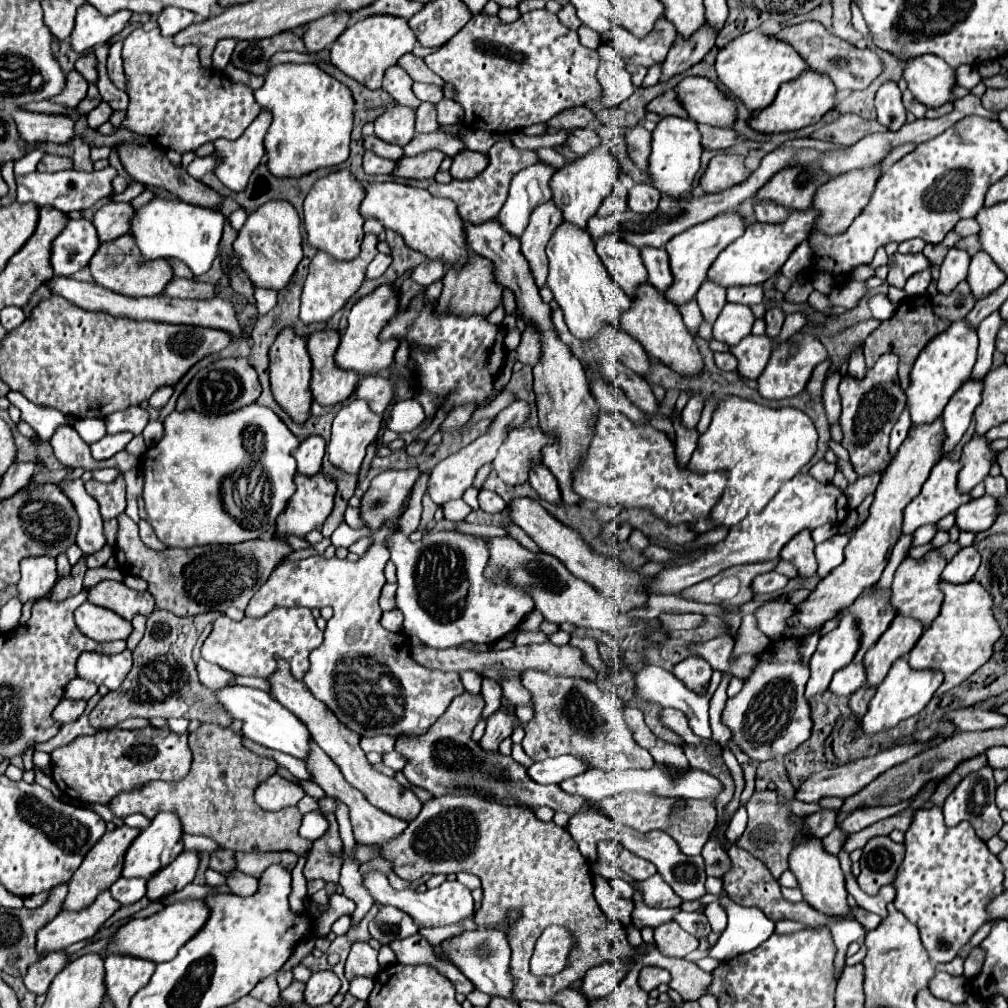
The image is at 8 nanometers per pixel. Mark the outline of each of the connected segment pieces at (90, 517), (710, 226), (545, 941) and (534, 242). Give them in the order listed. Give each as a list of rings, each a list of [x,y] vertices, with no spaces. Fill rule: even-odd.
[[[61,480],[57,482],[57,488],[69,496],[69,500],[75,506],[75,512],[79,516],[79,532],[77,532],[77,546],[85,554],[97,552],[105,544],[103,536],[103,520],[97,508],[97,502],[93,496],[85,492],[85,486],[81,480]]]
[[[727,212],[727,214],[715,216],[713,220],[697,224],[693,228],[689,228],[687,232],[681,232],[679,236],[671,238],[665,244],[665,250],[669,254],[673,284],[665,292],[665,298],[673,306],[681,306],[681,304],[687,304],[689,300],[693,300],[697,290],[701,288],[701,284],[707,280],[707,270],[713,264],[713,260],[719,256],[719,252],[723,248],[727,248],[735,238],[739,238],[743,234],[743,230],[745,230],[743,218],[737,212]]]
[[[549,926],[537,940],[531,958],[533,974],[557,974],[565,968],[573,938],[561,926]]]
[[[553,200],[537,206],[533,210],[533,216],[529,220],[529,226],[525,228],[521,236],[521,252],[529,262],[529,268],[533,272],[535,284],[543,286],[547,278],[547,254],[545,246],[553,234],[553,230],[563,222],[561,210]]]

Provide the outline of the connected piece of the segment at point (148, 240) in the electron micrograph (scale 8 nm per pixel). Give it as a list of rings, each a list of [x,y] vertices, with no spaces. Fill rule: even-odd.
[[[157,196],[141,210],[135,210],[135,218],[131,222],[131,234],[135,236],[143,260],[177,258],[185,262],[195,276],[199,276],[211,268],[211,262],[217,256],[217,248],[223,234],[223,222],[225,216],[219,210],[201,208],[187,204],[183,200],[169,200]]]

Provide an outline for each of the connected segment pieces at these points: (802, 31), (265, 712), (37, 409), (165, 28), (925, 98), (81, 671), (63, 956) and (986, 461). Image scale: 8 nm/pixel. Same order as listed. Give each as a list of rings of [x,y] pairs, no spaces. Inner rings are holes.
[[[805,20],[795,26],[785,26],[775,34],[775,38],[793,46],[799,52],[799,56],[805,60],[809,70],[829,76],[837,90],[843,90],[843,88],[863,90],[873,82],[873,78],[879,76],[879,72],[883,68],[879,56],[873,50],[869,50],[869,48],[861,50],[861,48],[833,36],[831,32],[827,32],[827,28],[821,22],[815,22],[815,20]]]
[[[223,686],[219,690],[213,692],[217,702],[223,704],[223,708],[231,714],[231,718],[241,720],[243,722],[243,734],[263,746],[269,746],[273,750],[281,750],[287,752],[299,760],[303,760],[309,752],[309,730],[307,726],[293,714],[289,712],[285,706],[277,704],[277,700],[273,700],[269,696],[269,692],[263,690],[255,690],[249,686]]]
[[[11,390],[11,392],[7,394],[7,398],[9,398],[11,404],[15,404],[15,406],[21,410],[23,420],[25,420],[43,440],[49,440],[59,426],[69,424],[69,420],[63,416],[63,412],[59,412],[57,408],[33,404],[33,402],[27,400],[21,392],[13,392],[13,390]]]
[[[165,8],[165,12],[159,14],[159,28],[163,36],[173,36],[193,24],[195,16],[191,12],[185,12],[181,8]]]
[[[919,56],[903,62],[903,78],[911,94],[927,108],[937,108],[951,98],[951,88],[955,86],[955,70],[945,64],[939,56]]]
[[[131,650],[105,656],[99,652],[83,652],[77,660],[77,676],[97,686],[117,690],[131,670]]]
[[[53,952],[45,956],[41,962],[35,962],[29,966],[25,976],[25,986],[35,994],[45,994],[49,990],[51,980],[71,962],[71,956],[67,952]]]
[[[973,436],[965,444],[961,454],[963,468],[957,476],[957,490],[969,494],[989,474],[993,462],[995,462],[995,452],[987,448],[987,440],[983,436]]]

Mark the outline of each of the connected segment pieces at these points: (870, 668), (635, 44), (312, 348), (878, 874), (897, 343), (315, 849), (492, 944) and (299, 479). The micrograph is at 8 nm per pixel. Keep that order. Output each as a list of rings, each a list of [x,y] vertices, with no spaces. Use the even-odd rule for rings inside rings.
[[[895,616],[891,626],[885,630],[885,634],[877,640],[875,646],[867,650],[863,658],[863,666],[867,672],[865,684],[877,688],[885,680],[889,666],[893,666],[897,658],[907,656],[921,638],[921,634],[923,634],[923,626],[919,624],[919,620]]]
[[[661,18],[657,20],[649,36],[641,40],[637,40],[637,36],[627,32],[623,26],[613,26],[609,30],[609,44],[623,56],[625,62],[653,66],[665,60],[675,36],[677,36],[677,30],[673,28],[673,24]]]
[[[335,330],[315,332],[307,338],[307,352],[313,364],[311,392],[321,406],[333,406],[347,400],[359,382],[355,372],[347,372],[335,366],[333,354],[339,346],[339,334]]]
[[[875,836],[867,842],[861,856],[859,886],[867,894],[877,894],[881,886],[891,884],[897,868],[905,856],[905,846],[893,842],[889,836]]]
[[[907,296],[905,300],[899,302],[895,314],[881,322],[865,340],[865,346],[863,346],[863,352],[865,352],[865,362],[867,362],[867,368],[871,368],[875,364],[875,360],[885,354],[885,352],[897,352],[899,358],[901,358],[901,364],[899,364],[899,382],[903,388],[909,388],[909,368],[913,368],[913,360],[917,360],[919,352],[923,350],[923,346],[933,338],[937,336],[939,332],[947,330],[949,328],[949,320],[941,320],[939,316],[935,316],[933,312],[933,304],[929,302],[929,298],[925,296]]]
[[[327,814],[327,818],[329,818],[331,828],[321,840],[313,843],[303,874],[307,881],[321,879],[331,882],[331,884],[337,884],[343,866],[343,860],[339,858],[339,854],[343,852],[343,842],[339,838],[335,816]]]
[[[465,930],[457,936],[451,936],[451,940],[445,940],[441,944],[441,948],[445,948],[445,952],[449,952],[449,960],[473,982],[475,988],[483,990],[489,996],[505,996],[511,998],[511,988],[513,988],[513,978],[509,974],[509,944],[505,934],[497,934],[491,930]],[[477,944],[489,944],[489,948],[493,948],[493,956],[477,956]]]
[[[323,472],[315,476],[295,476],[297,490],[289,498],[285,512],[277,518],[277,538],[287,540],[289,536],[305,538],[315,528],[321,528],[325,518],[333,510],[335,482]]]

